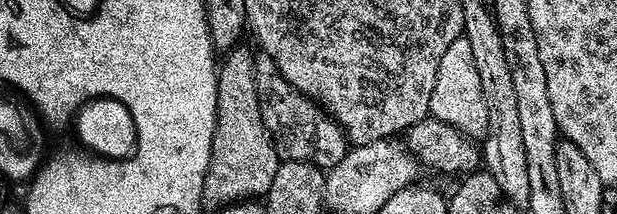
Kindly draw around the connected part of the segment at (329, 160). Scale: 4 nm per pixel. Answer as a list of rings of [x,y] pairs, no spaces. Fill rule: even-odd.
[[[260,51],[254,55],[254,76],[258,86],[261,119],[278,151],[279,160],[304,161],[323,169],[337,165],[350,148],[342,127],[313,100],[300,94],[284,78],[266,52]]]

